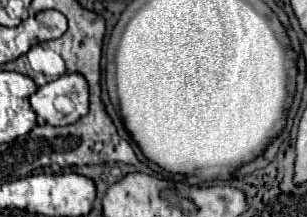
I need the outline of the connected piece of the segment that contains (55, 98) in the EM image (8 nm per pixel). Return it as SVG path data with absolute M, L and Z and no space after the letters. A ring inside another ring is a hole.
M63 74L61 78L47 82L31 96L31 106L51 126L67 126L77 122L89 112L89 86L81 74ZM61 102L69 102L71 110L65 110Z

